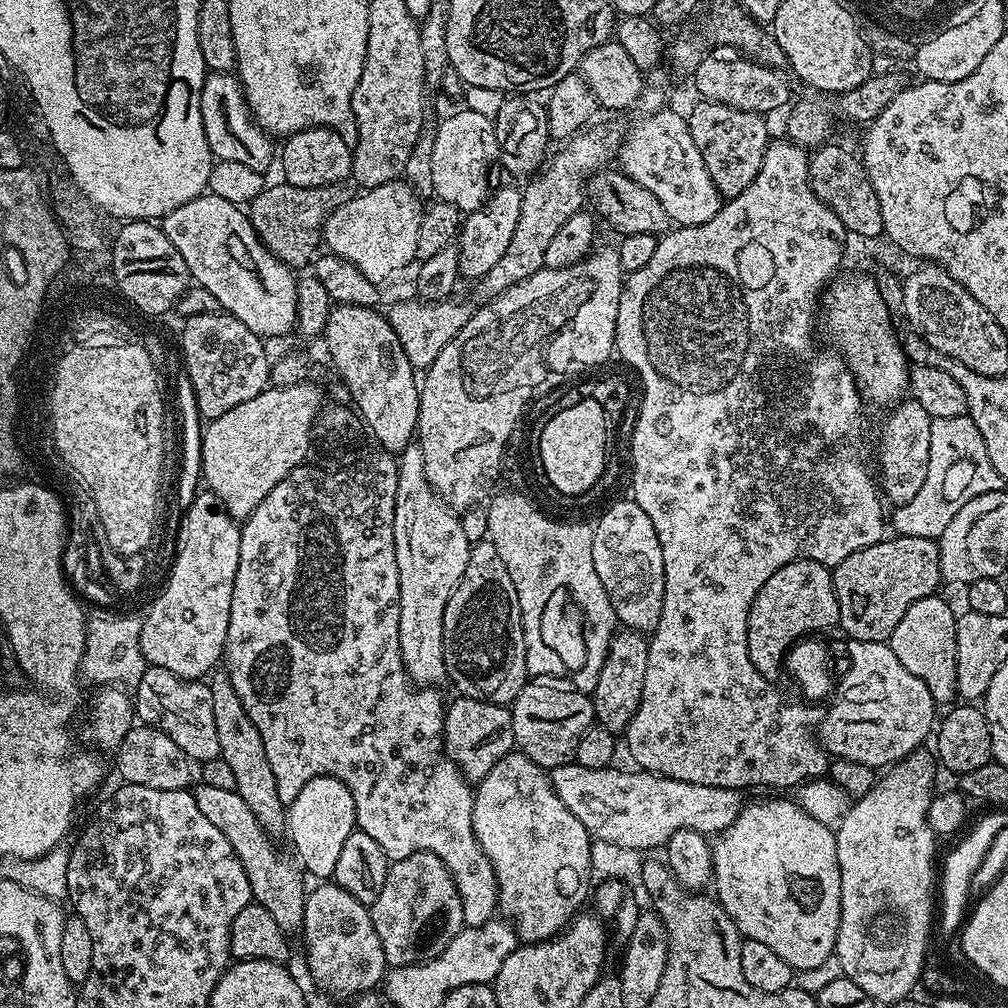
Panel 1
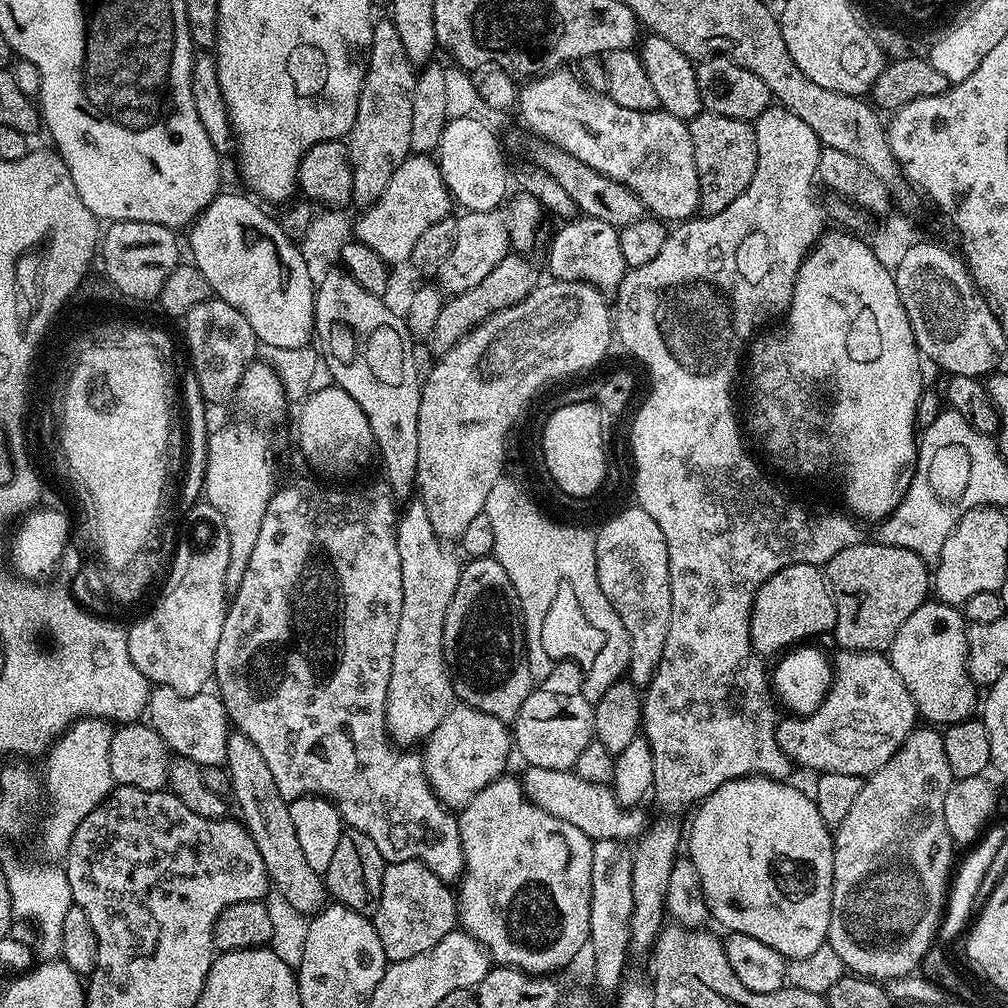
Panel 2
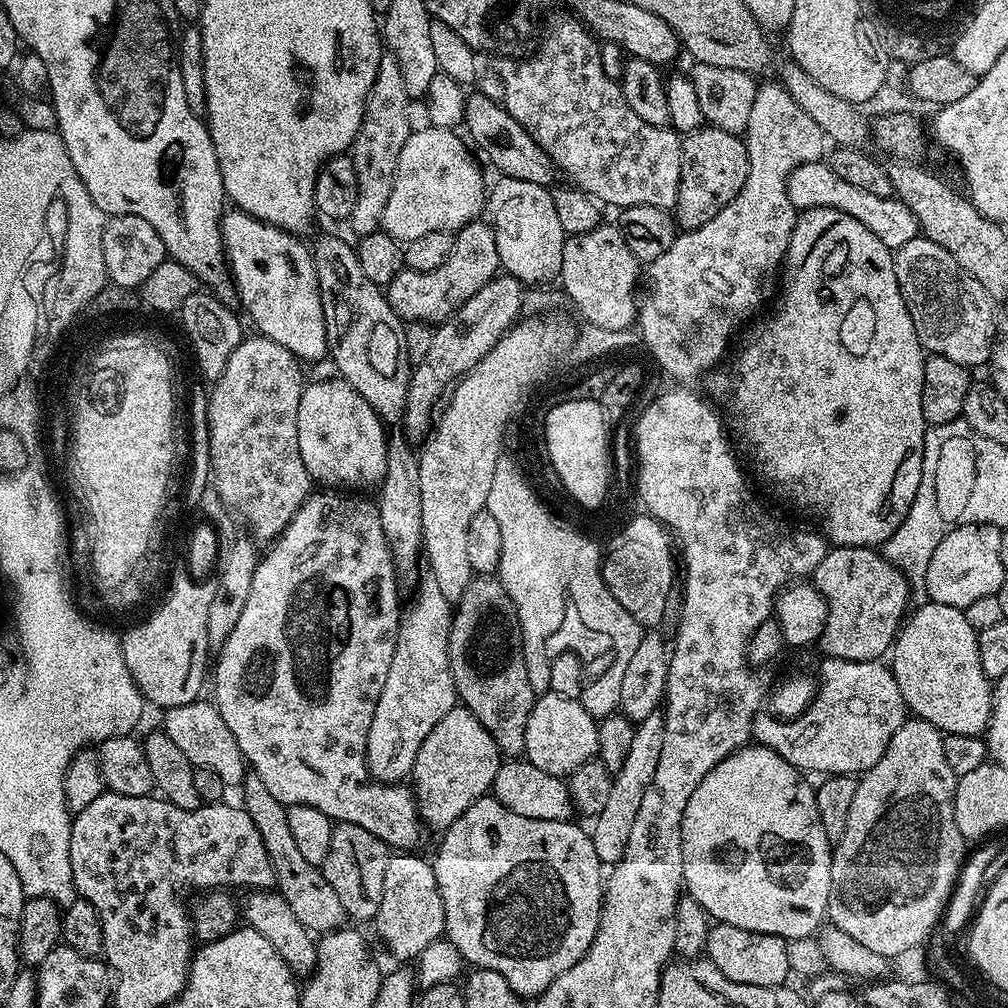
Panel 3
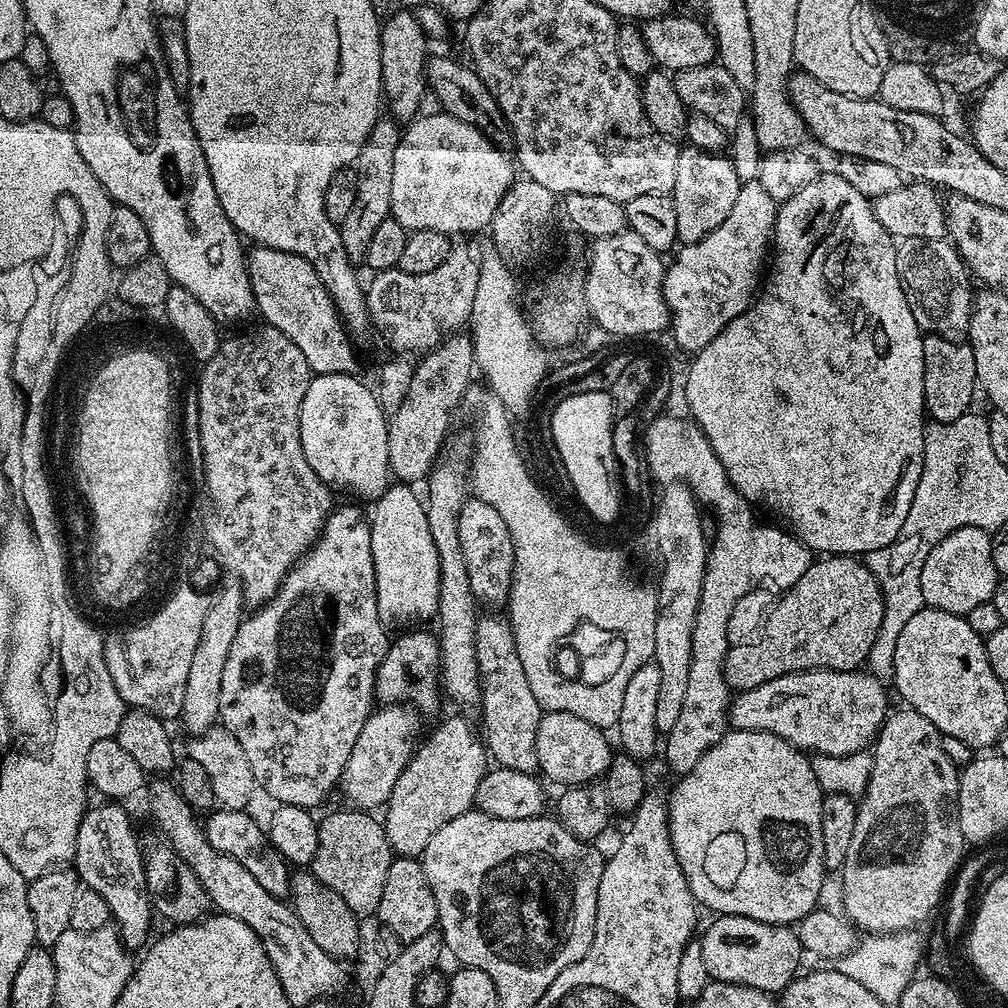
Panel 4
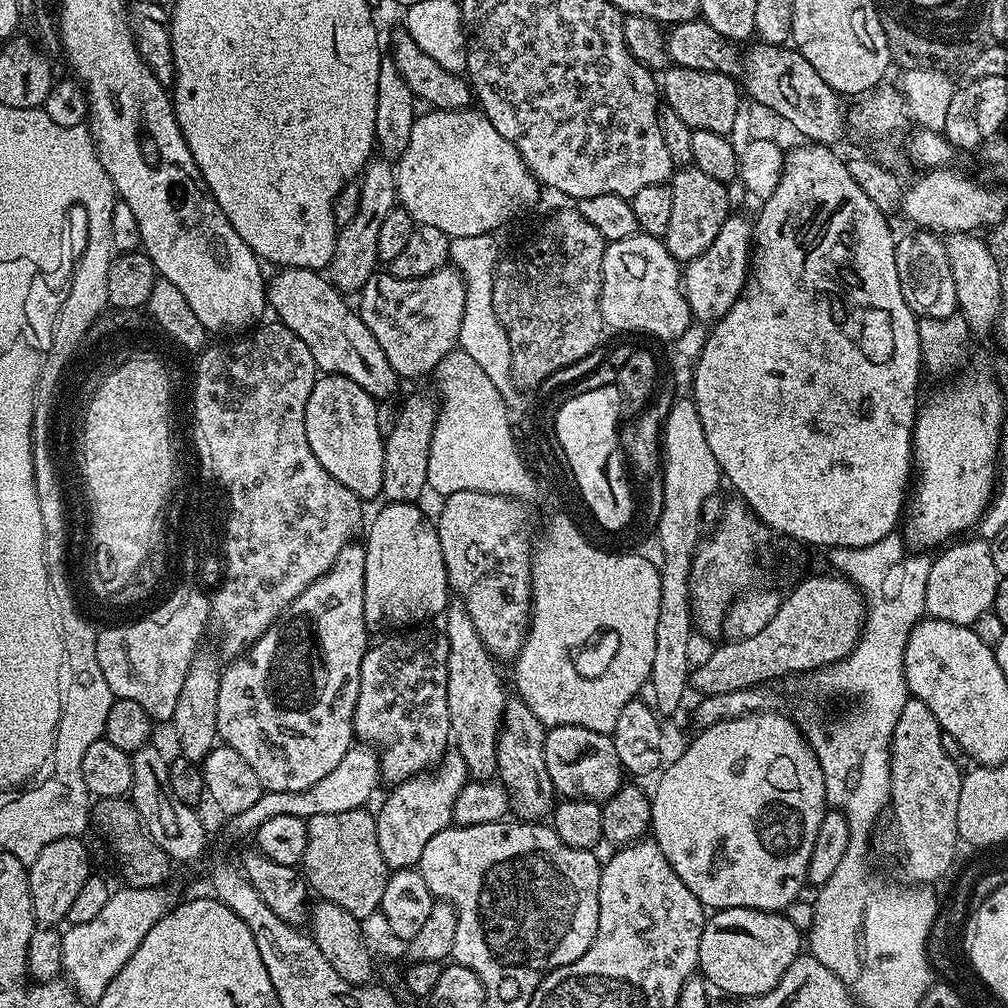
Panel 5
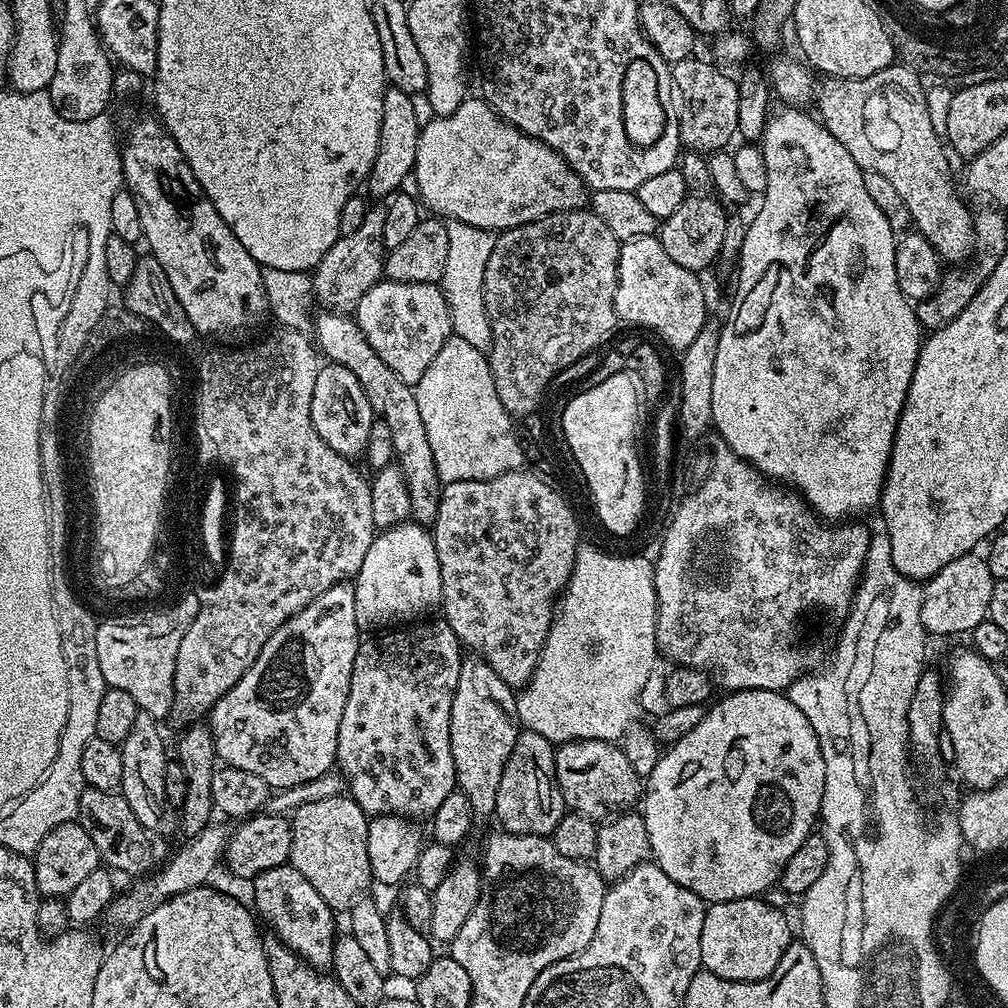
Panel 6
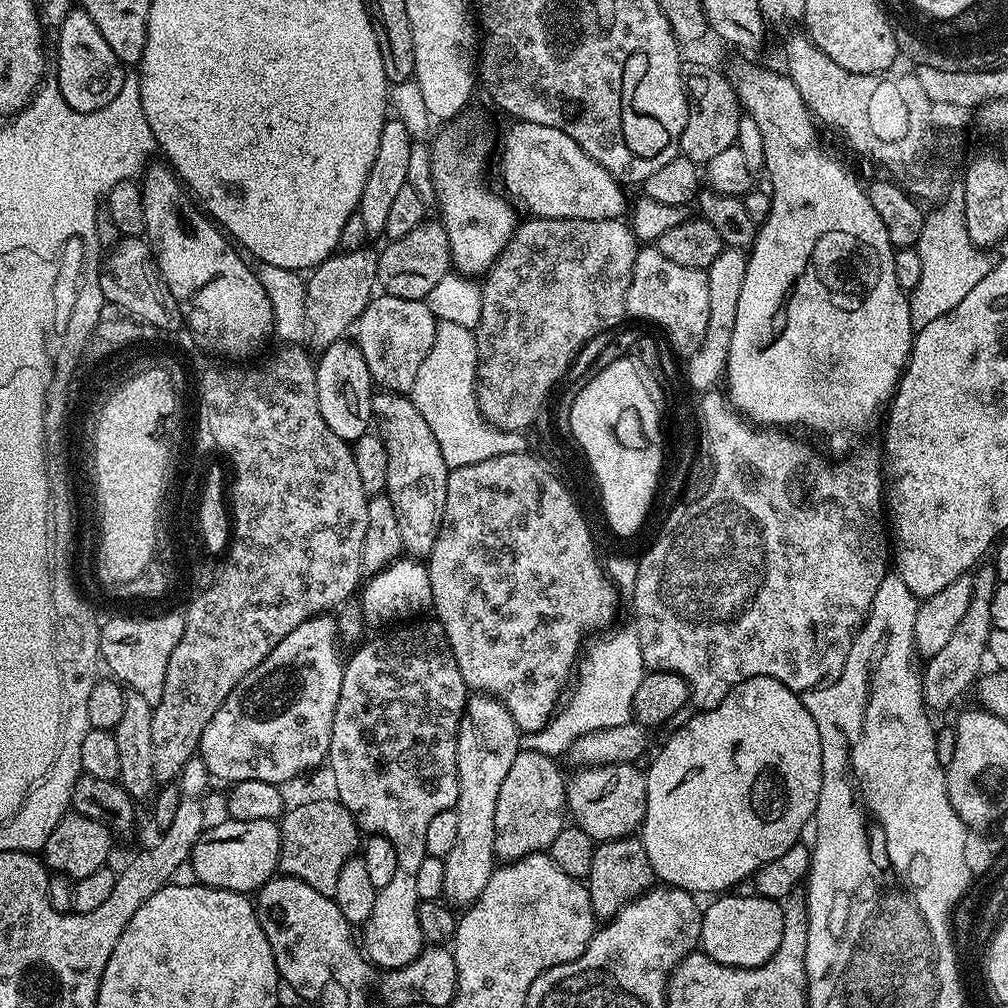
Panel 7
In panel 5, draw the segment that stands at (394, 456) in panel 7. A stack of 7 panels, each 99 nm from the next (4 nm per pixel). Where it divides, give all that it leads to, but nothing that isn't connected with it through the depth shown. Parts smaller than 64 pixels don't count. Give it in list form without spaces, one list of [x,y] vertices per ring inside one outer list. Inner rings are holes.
[[[280,268],[277,276],[267,281],[266,304],[269,309],[276,311],[275,319],[285,324],[306,346],[310,346],[310,354],[314,354],[314,362],[321,373],[334,376],[345,376],[352,379],[377,402],[388,402],[393,399],[396,387],[402,384],[394,366],[390,366],[390,358],[382,354],[382,346],[378,346],[378,338],[370,334],[366,322],[362,322],[359,311],[347,304],[339,288],[332,283],[327,275],[311,268]]]

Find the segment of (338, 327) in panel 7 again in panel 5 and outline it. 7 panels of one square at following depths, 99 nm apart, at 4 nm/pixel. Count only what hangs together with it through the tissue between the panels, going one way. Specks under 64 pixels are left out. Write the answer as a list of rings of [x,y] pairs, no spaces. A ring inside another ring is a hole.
[[[373,158],[364,165],[362,175],[359,177],[362,202],[358,202],[358,214],[354,214],[354,222],[343,225],[336,233],[334,258],[330,265],[330,279],[341,293],[359,293],[366,281],[378,268],[378,233],[382,221],[390,210],[398,207],[396,194],[396,174],[391,160]]]

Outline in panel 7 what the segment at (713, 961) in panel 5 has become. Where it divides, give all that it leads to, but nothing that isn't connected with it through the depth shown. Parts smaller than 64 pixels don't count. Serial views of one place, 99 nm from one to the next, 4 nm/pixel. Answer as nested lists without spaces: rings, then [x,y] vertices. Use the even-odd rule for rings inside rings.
[[[720,894],[709,908],[703,909],[700,918],[700,942],[699,947],[711,960],[719,964],[725,964],[727,968],[753,968],[762,966],[778,950],[778,942],[782,942],[782,922],[784,910],[779,899],[772,896],[732,896],[736,894]]]

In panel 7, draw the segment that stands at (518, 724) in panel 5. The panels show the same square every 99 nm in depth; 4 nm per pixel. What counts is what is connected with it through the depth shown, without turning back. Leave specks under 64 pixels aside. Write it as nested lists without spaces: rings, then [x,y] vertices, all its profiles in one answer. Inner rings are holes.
[[[521,750],[514,758],[510,774],[506,774],[502,790],[498,790],[498,807],[494,810],[494,850],[497,861],[511,862],[535,852],[547,853],[554,838],[558,838],[558,834],[566,827],[566,776],[560,773],[556,763],[553,757],[527,750]]]

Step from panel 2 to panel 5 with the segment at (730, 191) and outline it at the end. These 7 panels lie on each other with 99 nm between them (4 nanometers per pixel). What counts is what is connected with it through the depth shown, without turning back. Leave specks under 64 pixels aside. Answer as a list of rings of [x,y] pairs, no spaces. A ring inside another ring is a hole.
[[[694,166],[681,167],[673,171],[670,177],[672,190],[672,209],[670,213],[670,226],[666,226],[663,242],[668,247],[669,254],[678,262],[687,262],[698,258],[714,238],[718,238],[718,230],[728,220],[728,188],[718,178],[710,178]]]

